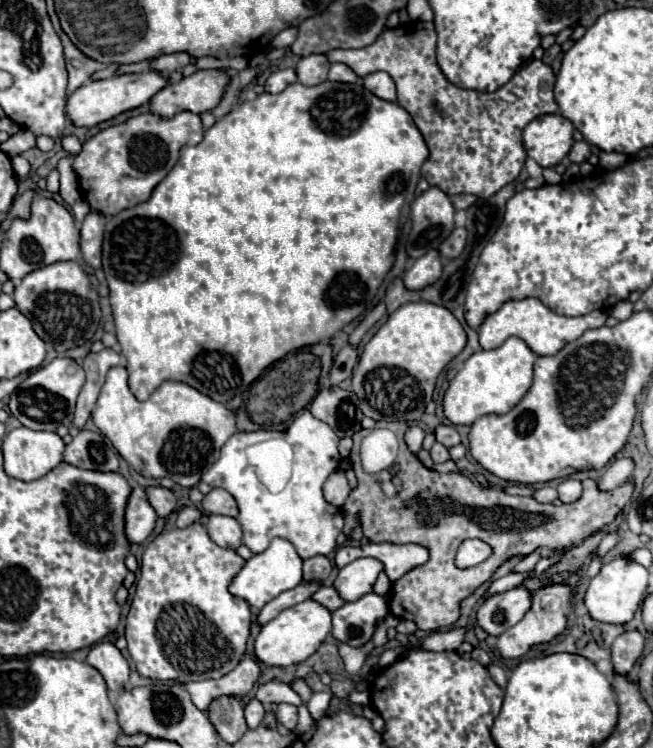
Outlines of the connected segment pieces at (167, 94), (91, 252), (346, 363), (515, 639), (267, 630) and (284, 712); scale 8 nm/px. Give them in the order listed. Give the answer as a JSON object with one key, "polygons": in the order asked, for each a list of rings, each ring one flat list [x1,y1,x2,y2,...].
{"polygons":[[[226,69,196,71,194,75,158,91,150,99,150,111,162,119,172,119,172,115,180,111,192,111,198,115,212,111,220,103,228,79]],[[92,211,84,223,82,223,82,233,80,233,80,251,84,261,100,269,102,267,102,235,104,235,104,225,106,217,102,213]],[[344,345,338,351,334,365,330,369,330,387,338,387,338,383,352,377,352,369,356,367,356,363,358,363,358,351,350,345]],[[560,583,546,587,542,591,536,591,532,597,532,607,524,615,524,619,498,637,496,647,498,647,500,655,506,659,516,659,516,657,522,657,524,653,528,653,528,649,532,645,548,643,554,637,558,637,566,629,566,613,572,607,572,595,574,595,574,589,568,585,560,585]],[[306,599,290,609,284,609,276,619,268,621,262,627,254,643,256,657,264,665,276,665,276,667,296,665,308,659,312,653,316,653,316,649,322,645,322,641,330,631,332,631,332,613,324,605,316,603,314,599]],[[280,703,280,705,278,705,278,721,280,721,286,729,294,731,294,729,296,729,296,723,298,723,298,709,296,709,294,705]]]}

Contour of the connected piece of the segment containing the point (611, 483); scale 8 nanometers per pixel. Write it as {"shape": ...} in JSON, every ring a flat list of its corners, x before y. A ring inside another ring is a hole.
{"shape":[[620,457,620,459,614,459,608,467,606,467,606,473,602,475,602,479,598,481,600,483,600,489,604,491,610,491,610,489,616,489,618,485,622,485,634,471,634,461,630,457]]}

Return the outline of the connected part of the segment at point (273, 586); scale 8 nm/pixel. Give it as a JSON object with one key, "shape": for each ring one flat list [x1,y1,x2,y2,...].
{"shape":[[274,539,264,553,258,553,246,561,242,571,234,577,230,585,230,593,248,601,252,607,260,609,282,591,296,587,300,581,302,581,302,559,296,553,294,545,286,539]]}

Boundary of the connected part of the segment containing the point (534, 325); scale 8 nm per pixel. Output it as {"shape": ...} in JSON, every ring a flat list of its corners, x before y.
{"shape":[[520,299,520,301,506,301,496,313,488,315,486,321,480,325,480,345,482,349,496,349,500,347,508,337,522,339,536,355,556,355,566,343,576,341,584,331,602,327,606,323,604,311,592,311,588,315,580,317,562,317,552,313,546,305,542,305,538,299]]}

